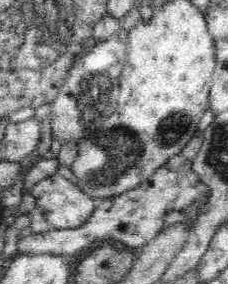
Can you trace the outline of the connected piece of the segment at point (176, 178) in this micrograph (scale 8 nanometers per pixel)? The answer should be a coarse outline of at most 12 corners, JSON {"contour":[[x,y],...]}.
{"contour":[[204,131],[137,188],[97,203],[85,225],[33,233],[17,254],[70,258],[97,242],[133,253],[169,212],[200,211],[193,169]]}

